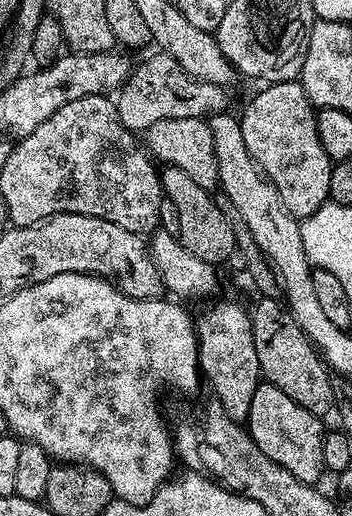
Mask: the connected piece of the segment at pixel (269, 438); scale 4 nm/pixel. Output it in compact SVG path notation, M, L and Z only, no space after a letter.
M268 383L258 385L256 395L252 397L252 410L248 410L248 425L250 437L284 470L288 470L300 482L317 485L318 479L324 476L324 438L326 432L322 428L323 421L316 414L304 410L304 406L296 406L284 390Z

